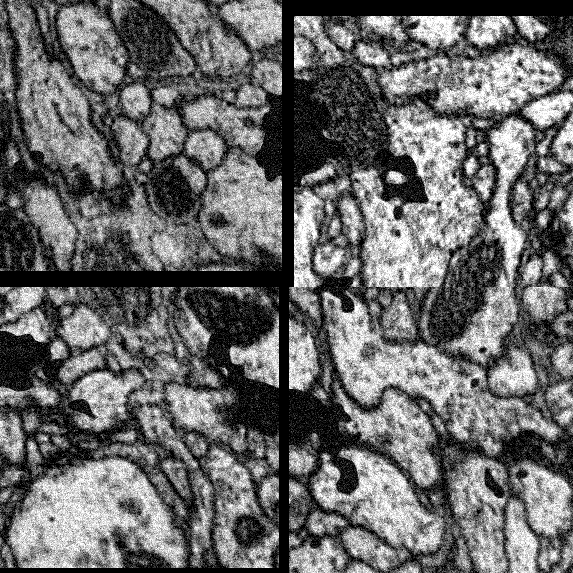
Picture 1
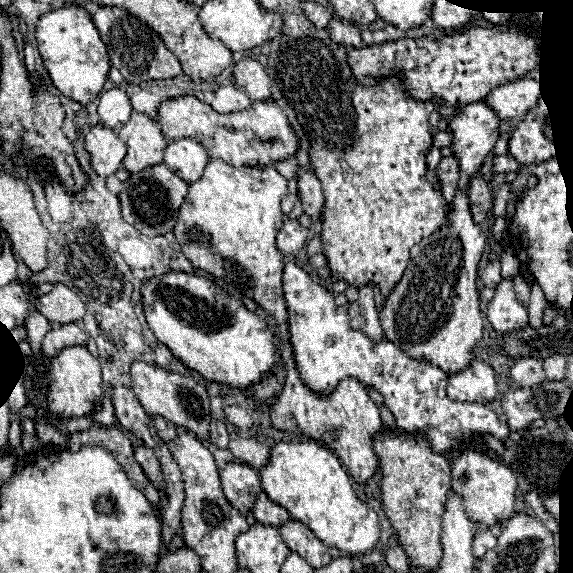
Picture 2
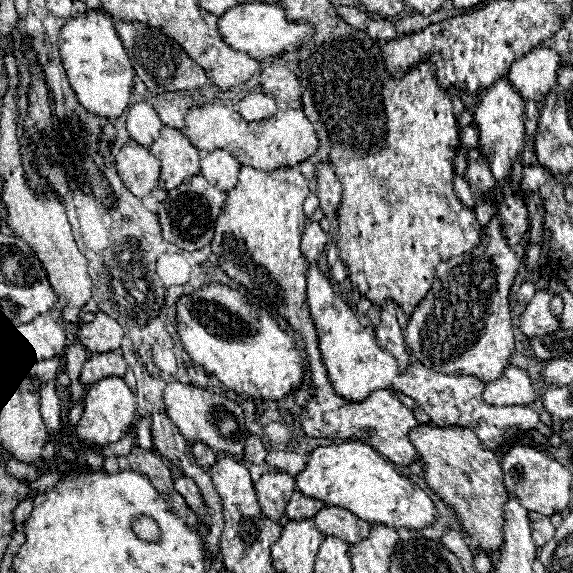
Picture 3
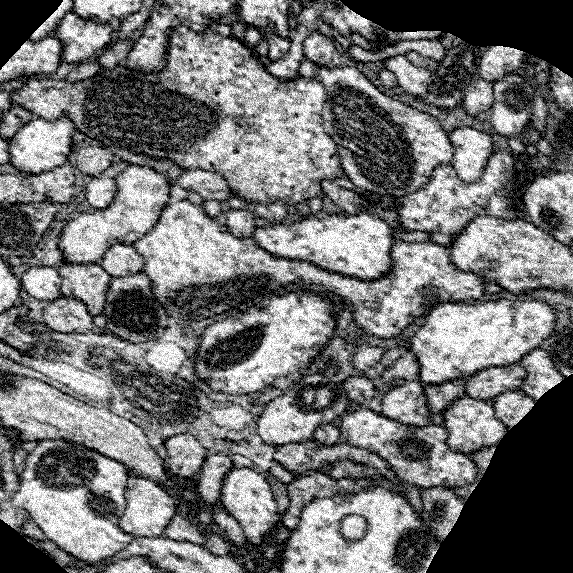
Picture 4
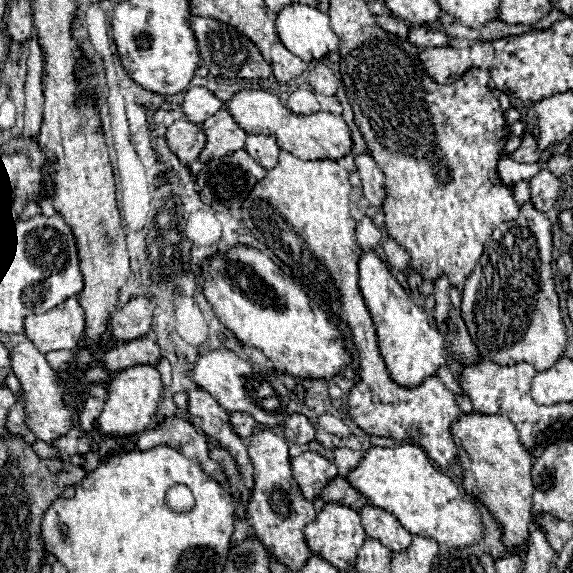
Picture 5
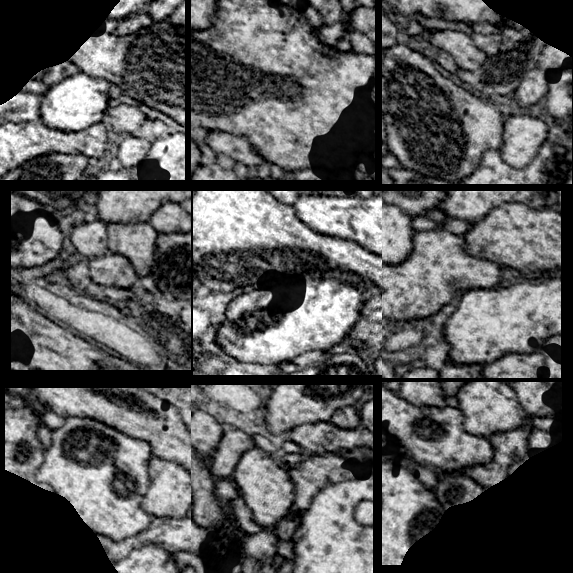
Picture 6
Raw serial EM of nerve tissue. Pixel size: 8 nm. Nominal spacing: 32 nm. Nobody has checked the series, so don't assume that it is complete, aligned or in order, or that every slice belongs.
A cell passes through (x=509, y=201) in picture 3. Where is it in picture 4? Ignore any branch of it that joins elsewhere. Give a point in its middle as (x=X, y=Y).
(x=320, y=49)

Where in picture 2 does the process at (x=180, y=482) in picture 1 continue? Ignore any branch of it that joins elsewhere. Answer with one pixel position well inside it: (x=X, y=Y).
(x=145, y=456)

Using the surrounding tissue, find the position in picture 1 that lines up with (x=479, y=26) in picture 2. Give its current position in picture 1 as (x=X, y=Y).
(x=514, y=42)

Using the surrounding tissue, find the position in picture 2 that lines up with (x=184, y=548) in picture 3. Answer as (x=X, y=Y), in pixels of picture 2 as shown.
(x=141, y=519)

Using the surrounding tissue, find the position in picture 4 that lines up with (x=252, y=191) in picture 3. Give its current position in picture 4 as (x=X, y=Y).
(x=161, y=251)

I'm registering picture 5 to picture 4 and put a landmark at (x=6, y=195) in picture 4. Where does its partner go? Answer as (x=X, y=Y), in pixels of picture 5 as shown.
(x=253, y=30)

